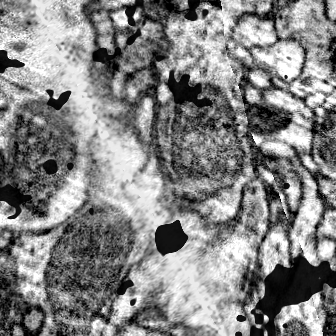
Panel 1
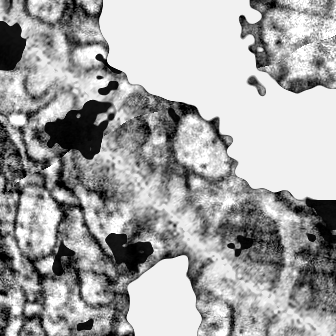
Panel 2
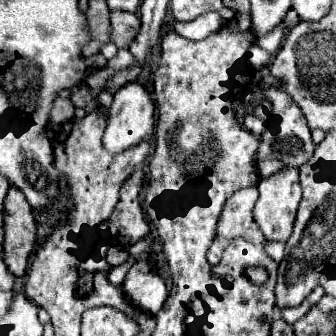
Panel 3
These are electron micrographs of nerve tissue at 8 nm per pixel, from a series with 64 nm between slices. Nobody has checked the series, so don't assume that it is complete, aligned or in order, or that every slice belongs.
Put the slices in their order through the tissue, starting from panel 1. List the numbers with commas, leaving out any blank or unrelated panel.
1, 2, 3

